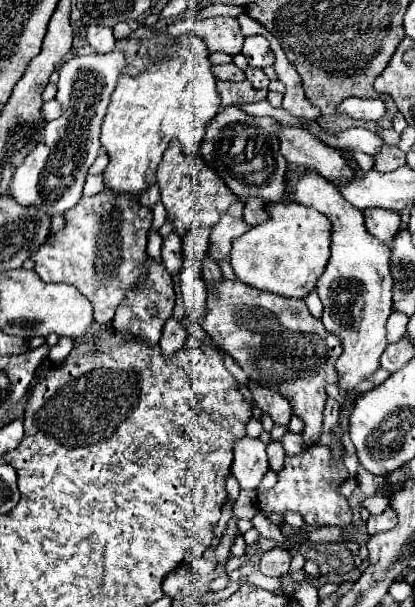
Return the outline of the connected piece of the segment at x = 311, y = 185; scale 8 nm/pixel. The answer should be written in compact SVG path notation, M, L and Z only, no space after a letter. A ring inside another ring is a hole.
M303 170L301 178L295 186L295 202L303 206L311 206L325 214L331 222L331 258L325 266L323 276L317 280L317 292L323 302L323 326L337 334L343 342L343 354L337 360L339 382L337 386L345 392L347 402L341 408L341 424L335 428L335 436L341 438L343 430L349 426L349 414L353 410L353 402L349 394L353 388L363 382L369 374L379 368L379 358L387 346L385 338L385 322L391 314L391 296L393 296L393 276L389 266L391 248L369 234L365 228L363 210L357 210L349 204L337 186L315 170Z

